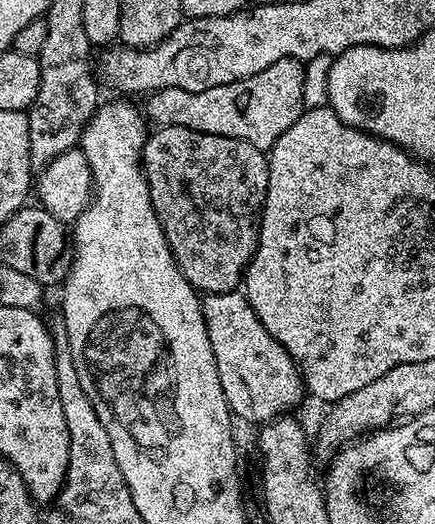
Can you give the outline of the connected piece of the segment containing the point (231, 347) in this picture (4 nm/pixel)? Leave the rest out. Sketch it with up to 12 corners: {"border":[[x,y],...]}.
{"border":[[247,295],[202,304],[232,415],[254,424],[305,398]]}

